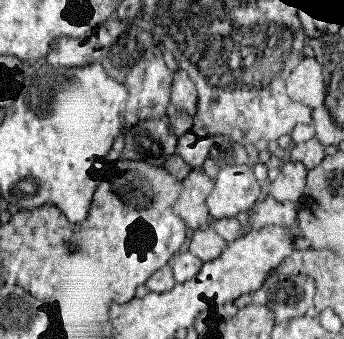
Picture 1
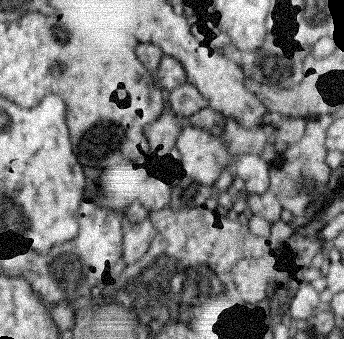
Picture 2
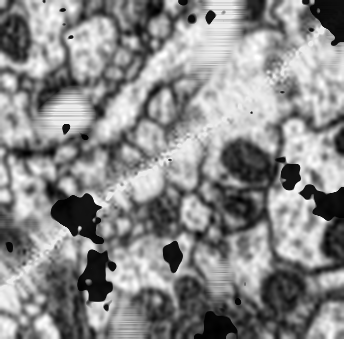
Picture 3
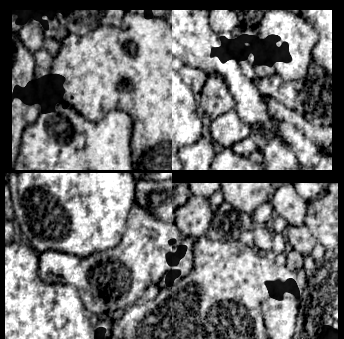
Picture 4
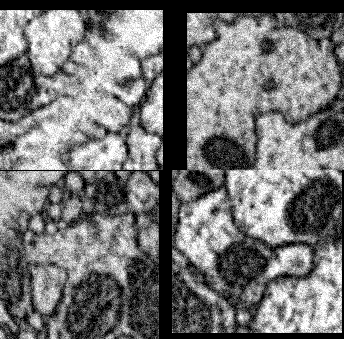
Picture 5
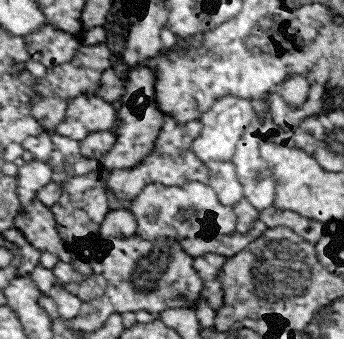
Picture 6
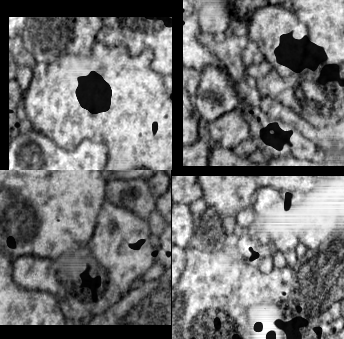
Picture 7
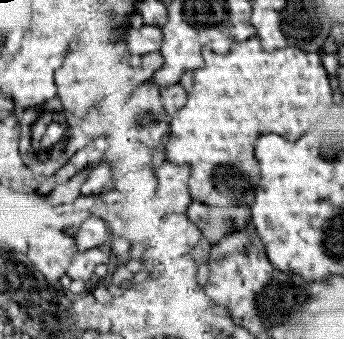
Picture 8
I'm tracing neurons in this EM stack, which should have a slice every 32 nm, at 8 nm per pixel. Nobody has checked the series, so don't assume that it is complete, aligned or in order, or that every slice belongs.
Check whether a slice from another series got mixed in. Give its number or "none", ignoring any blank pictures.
6

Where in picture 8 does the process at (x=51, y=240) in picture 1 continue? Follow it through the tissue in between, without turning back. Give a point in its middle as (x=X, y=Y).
(x=251, y=93)

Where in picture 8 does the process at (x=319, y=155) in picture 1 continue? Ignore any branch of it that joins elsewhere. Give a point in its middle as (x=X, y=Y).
(x=83, y=267)

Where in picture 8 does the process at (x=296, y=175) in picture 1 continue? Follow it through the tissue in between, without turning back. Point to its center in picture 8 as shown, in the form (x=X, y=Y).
(x=92, y=235)

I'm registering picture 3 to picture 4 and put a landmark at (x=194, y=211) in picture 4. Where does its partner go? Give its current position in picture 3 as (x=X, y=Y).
(x=193, y=206)

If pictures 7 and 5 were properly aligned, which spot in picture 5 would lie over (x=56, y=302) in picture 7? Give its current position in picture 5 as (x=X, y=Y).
(x=267, y=289)

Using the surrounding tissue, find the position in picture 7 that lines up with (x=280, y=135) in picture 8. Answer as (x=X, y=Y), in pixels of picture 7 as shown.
(x=81, y=142)

